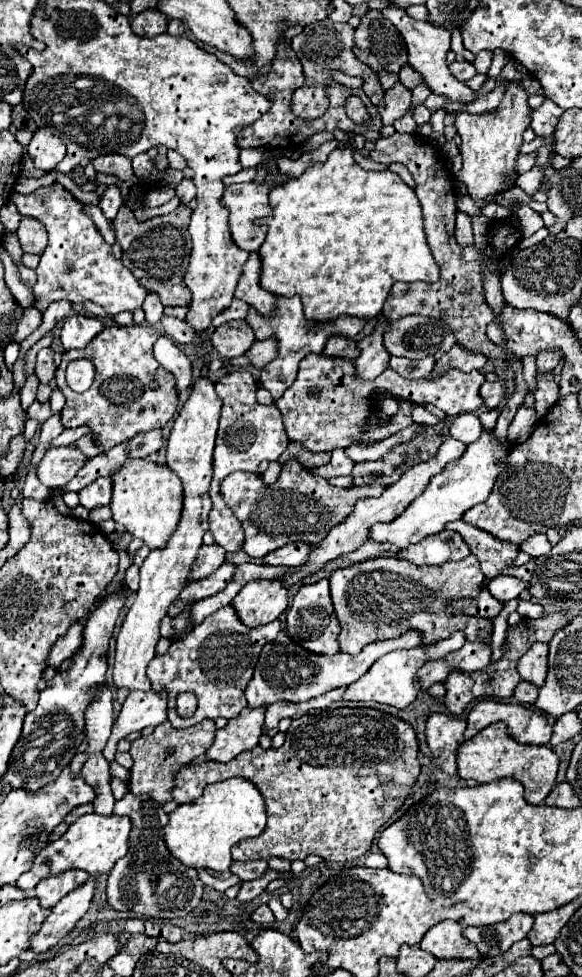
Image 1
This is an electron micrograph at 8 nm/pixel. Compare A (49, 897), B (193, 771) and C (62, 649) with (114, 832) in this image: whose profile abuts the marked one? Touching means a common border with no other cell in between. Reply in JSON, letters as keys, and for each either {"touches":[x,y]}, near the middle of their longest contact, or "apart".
{"A":{"touches":[62,873]},"B":"apart","C":"apart"}

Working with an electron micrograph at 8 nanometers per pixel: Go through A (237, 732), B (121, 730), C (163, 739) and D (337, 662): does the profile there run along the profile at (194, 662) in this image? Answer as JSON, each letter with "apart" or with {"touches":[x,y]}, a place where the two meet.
{"A":{"touches":[238,713]},"B":{"touches":[166,700]},"C":{"touches":[189,726]},"D":{"touches":[262,649]}}

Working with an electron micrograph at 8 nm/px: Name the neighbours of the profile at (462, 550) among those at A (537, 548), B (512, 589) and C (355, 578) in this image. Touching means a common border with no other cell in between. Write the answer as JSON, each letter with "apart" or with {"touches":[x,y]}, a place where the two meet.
{"A":"apart","B":"apart","C":{"touches":[430,565]}}

